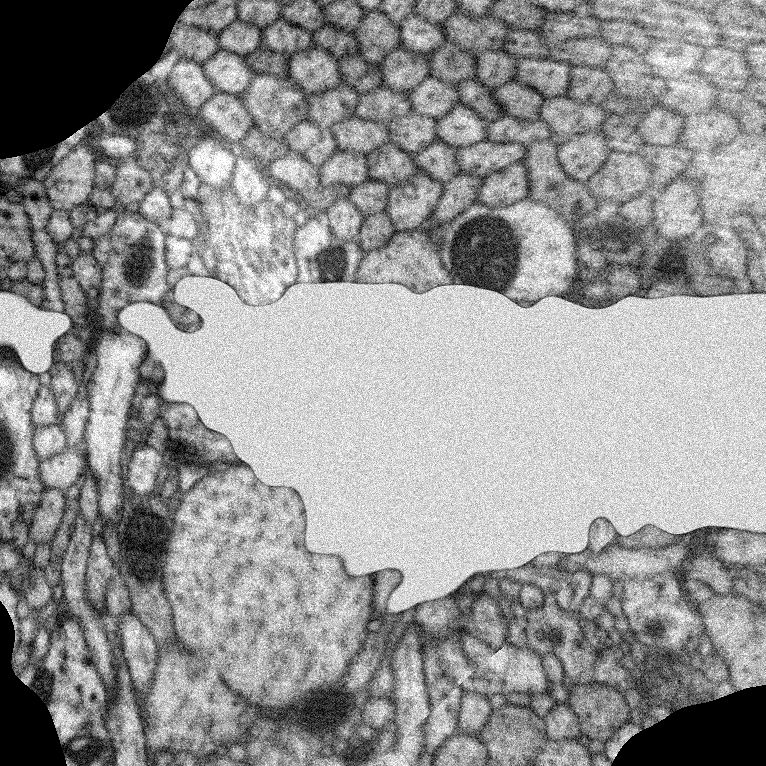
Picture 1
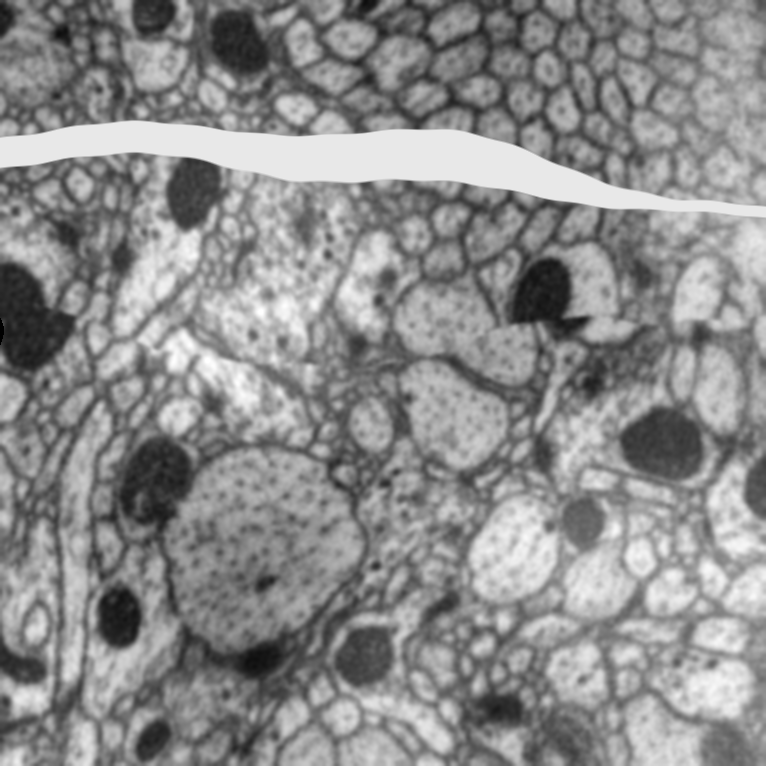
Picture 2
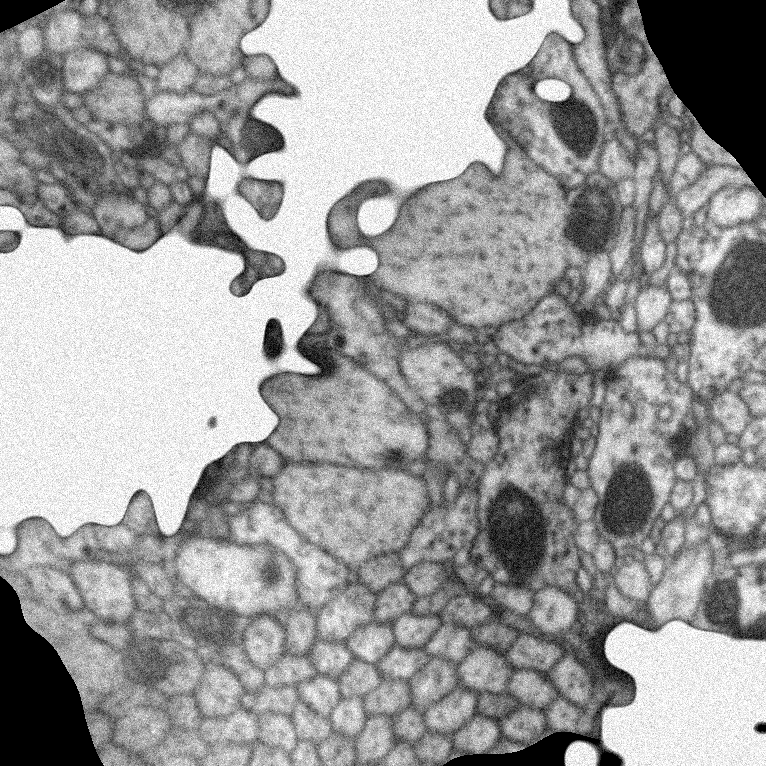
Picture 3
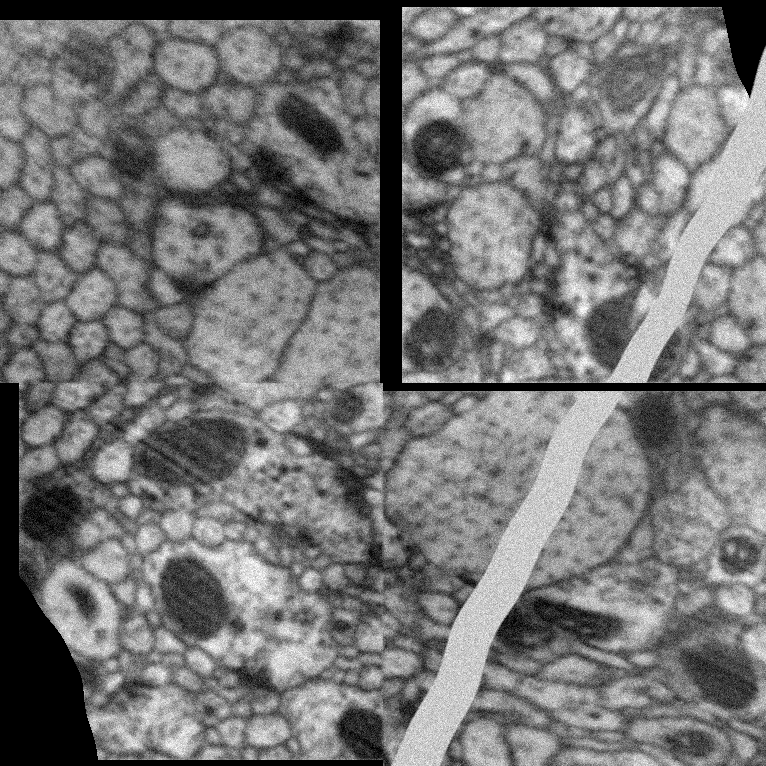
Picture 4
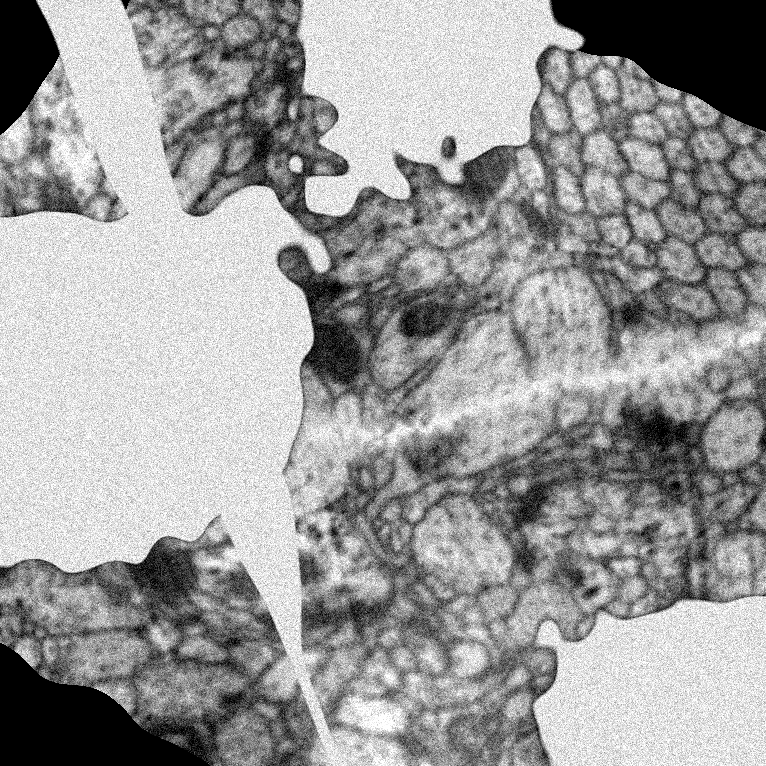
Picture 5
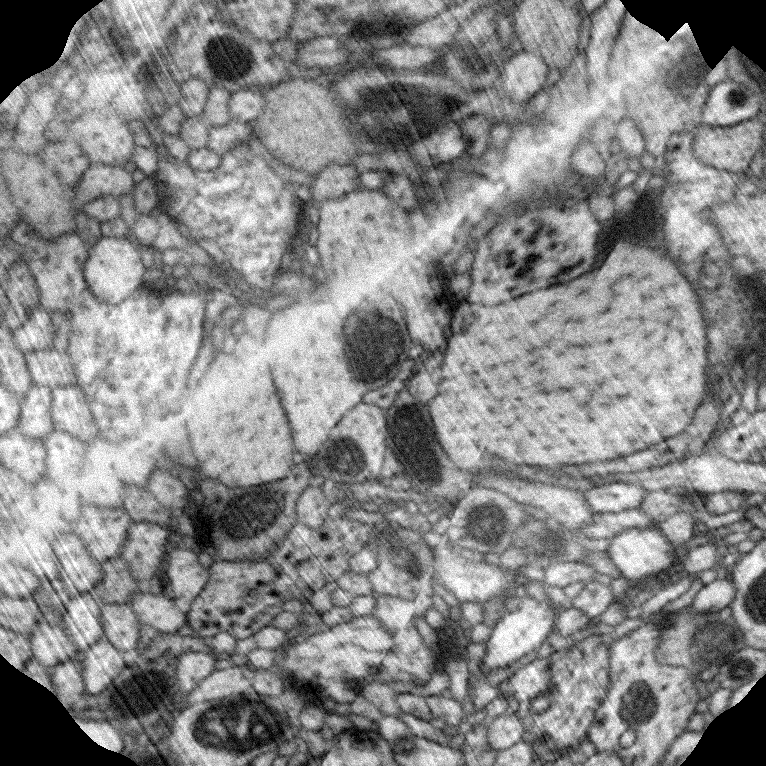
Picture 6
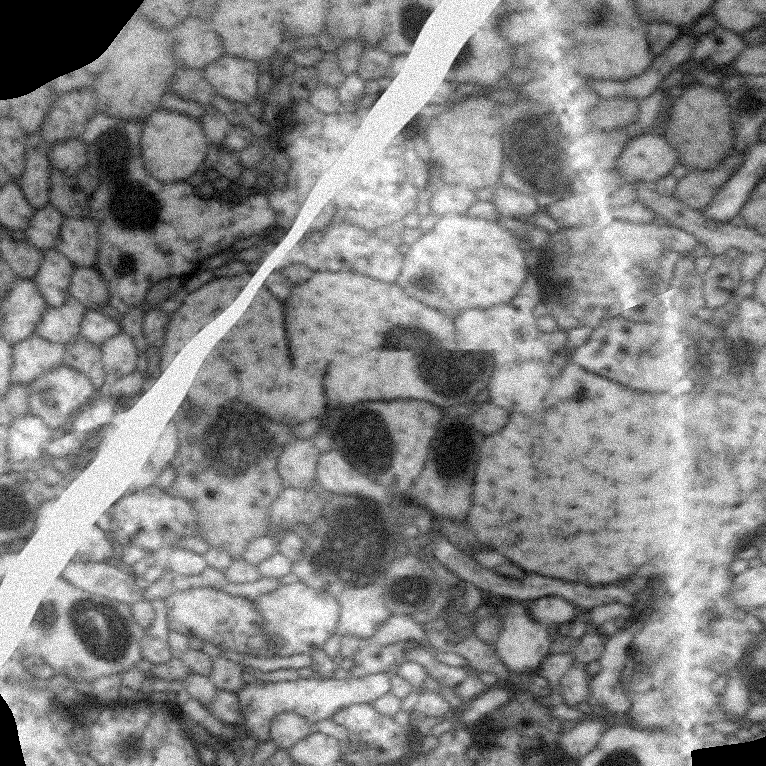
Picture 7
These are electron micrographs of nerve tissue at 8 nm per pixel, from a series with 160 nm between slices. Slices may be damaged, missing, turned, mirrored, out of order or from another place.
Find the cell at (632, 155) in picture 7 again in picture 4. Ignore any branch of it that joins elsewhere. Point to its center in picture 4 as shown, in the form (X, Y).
(670, 180)

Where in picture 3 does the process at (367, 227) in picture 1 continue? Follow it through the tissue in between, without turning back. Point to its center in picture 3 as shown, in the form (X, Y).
(382, 571)

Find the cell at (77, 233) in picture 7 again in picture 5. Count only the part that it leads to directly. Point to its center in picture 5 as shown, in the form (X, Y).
(694, 302)

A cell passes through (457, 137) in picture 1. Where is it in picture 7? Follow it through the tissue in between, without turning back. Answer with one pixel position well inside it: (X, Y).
(11, 207)

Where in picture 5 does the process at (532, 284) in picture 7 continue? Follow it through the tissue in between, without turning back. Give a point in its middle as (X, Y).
(414, 508)

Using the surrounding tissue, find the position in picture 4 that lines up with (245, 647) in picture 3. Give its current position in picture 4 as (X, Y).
(113, 176)

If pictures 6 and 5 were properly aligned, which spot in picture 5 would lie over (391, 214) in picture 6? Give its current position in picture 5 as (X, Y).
(454, 579)

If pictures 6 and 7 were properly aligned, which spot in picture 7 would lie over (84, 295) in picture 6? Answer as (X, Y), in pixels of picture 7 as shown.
(140, 162)

